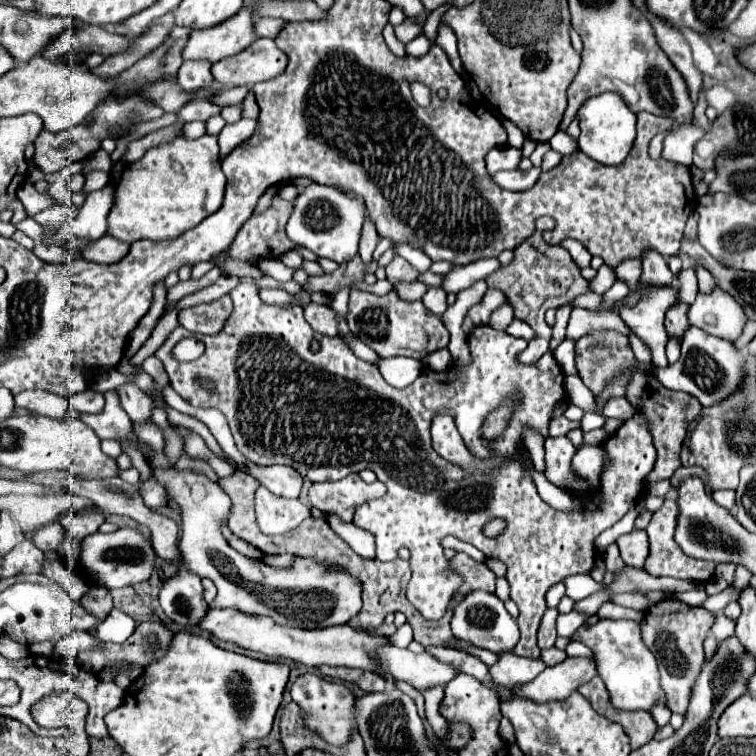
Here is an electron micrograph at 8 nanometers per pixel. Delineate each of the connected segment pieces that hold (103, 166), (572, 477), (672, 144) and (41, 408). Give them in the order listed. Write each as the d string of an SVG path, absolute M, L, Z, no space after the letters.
M99 148L95 154L91 154L89 158L85 158L85 160L83 160L83 176L85 176L85 174L89 174L89 172L93 172L93 170L109 172L109 170L111 170L111 166L113 166L111 156L109 156L105 150L101 150L101 148Z
M567 436L547 438L544 442L545 450L545 476L557 488L569 494L587 494L589 484L585 478L577 476L571 468L571 458L575 456L577 448L571 444Z
M693 122L675 126L663 140L663 158L691 166L691 156L693 156L693 144L703 138L703 130L697 128Z
M29 390L29 392L17 394L15 404L29 408L41 416L53 416L53 418L57 418L57 414L69 410L69 400L55 396L51 392L41 392L41 390L35 390L35 392Z

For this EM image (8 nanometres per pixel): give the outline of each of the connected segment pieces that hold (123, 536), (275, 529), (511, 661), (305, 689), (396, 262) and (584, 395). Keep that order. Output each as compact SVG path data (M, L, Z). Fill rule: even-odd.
M121 528L113 534L93 534L85 538L83 550L81 550L81 564L89 570L93 570L99 576L99 582L113 590L113 588L125 588L139 582L149 580L149 576L155 570L157 554L151 546L151 540L137 528Z
M259 488L255 494L255 510L261 532L271 536L285 534L311 516L310 508L297 499L277 498L265 488Z
M501 652L499 662L491 666L491 680L503 688L517 688L539 676L545 670L541 658L517 658L511 652Z
M303 674L295 680L295 684L291 688L291 698L305 712L307 726L313 732L317 732L319 736L323 736L329 744L343 746L349 740L351 724L355 722L355 714L351 714L355 696L341 682L333 682L333 680L325 680L325 678L321 680L315 674Z
M395 256L387 266L387 276L413 276L413 282L419 278L419 272L401 256Z
M565 376L565 390L567 390L567 398L571 404L583 408L585 412L595 412L593 410L593 394L589 392L589 388L585 388L585 384L581 382L579 376Z

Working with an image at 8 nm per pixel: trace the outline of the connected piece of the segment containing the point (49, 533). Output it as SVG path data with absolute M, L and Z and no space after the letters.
M49 524L33 536L39 550L57 550L57 542L61 542L61 524Z

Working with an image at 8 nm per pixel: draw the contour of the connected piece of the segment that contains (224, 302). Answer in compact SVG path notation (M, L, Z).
M225 294L209 304L199 304L179 312L179 324L193 334L217 334L217 330L221 330L221 324L225 324L225 318L229 318L231 312L233 302L229 294Z

